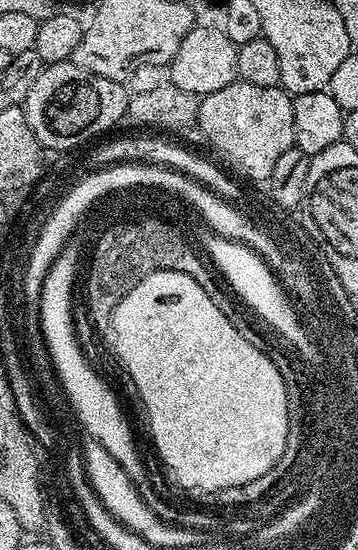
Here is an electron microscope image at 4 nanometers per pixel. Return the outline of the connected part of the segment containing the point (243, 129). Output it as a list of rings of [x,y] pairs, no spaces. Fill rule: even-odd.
[[[235,81],[227,84],[227,88],[219,88],[219,92],[211,92],[204,95],[197,103],[196,129],[205,133],[205,138],[221,154],[226,154],[239,169],[245,170],[245,174],[253,182],[268,183],[271,172],[275,169],[275,163],[287,148],[294,146],[295,116],[293,115],[293,98],[286,94],[280,86],[271,88],[259,88],[259,84],[247,84],[243,81]]]

